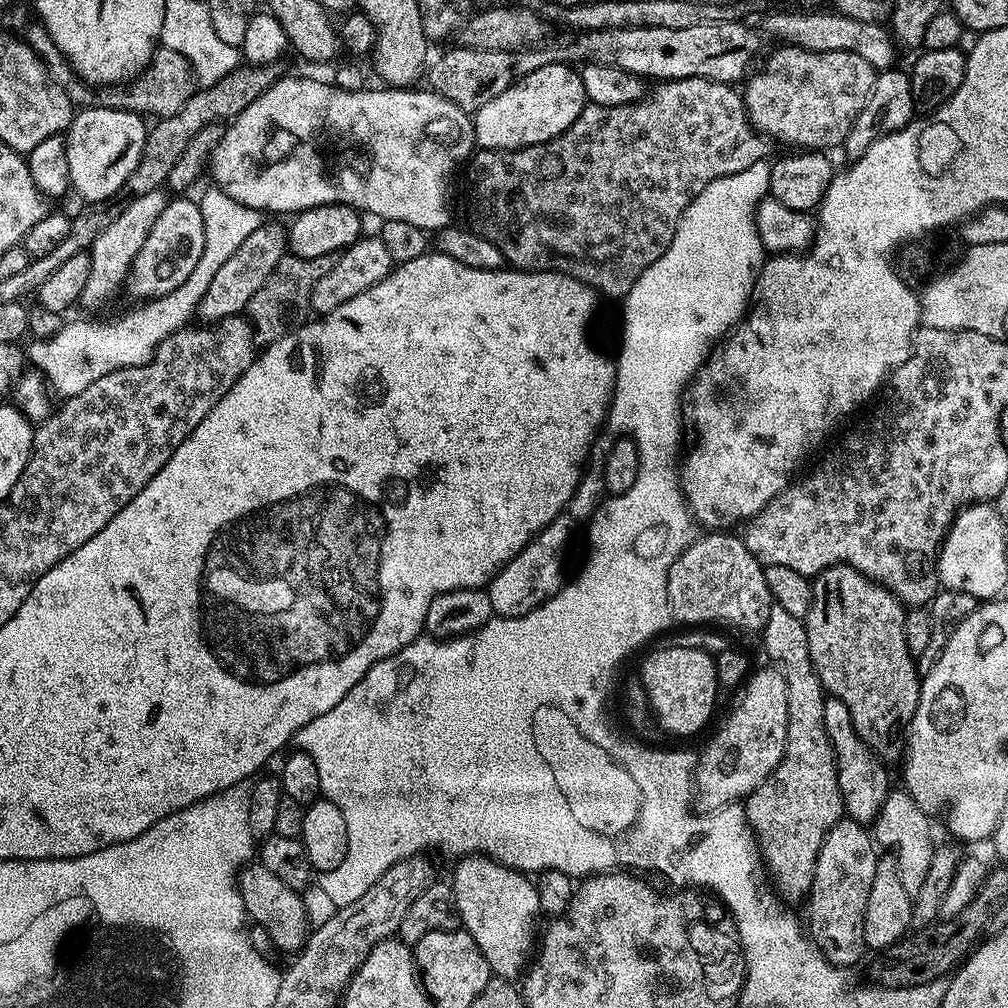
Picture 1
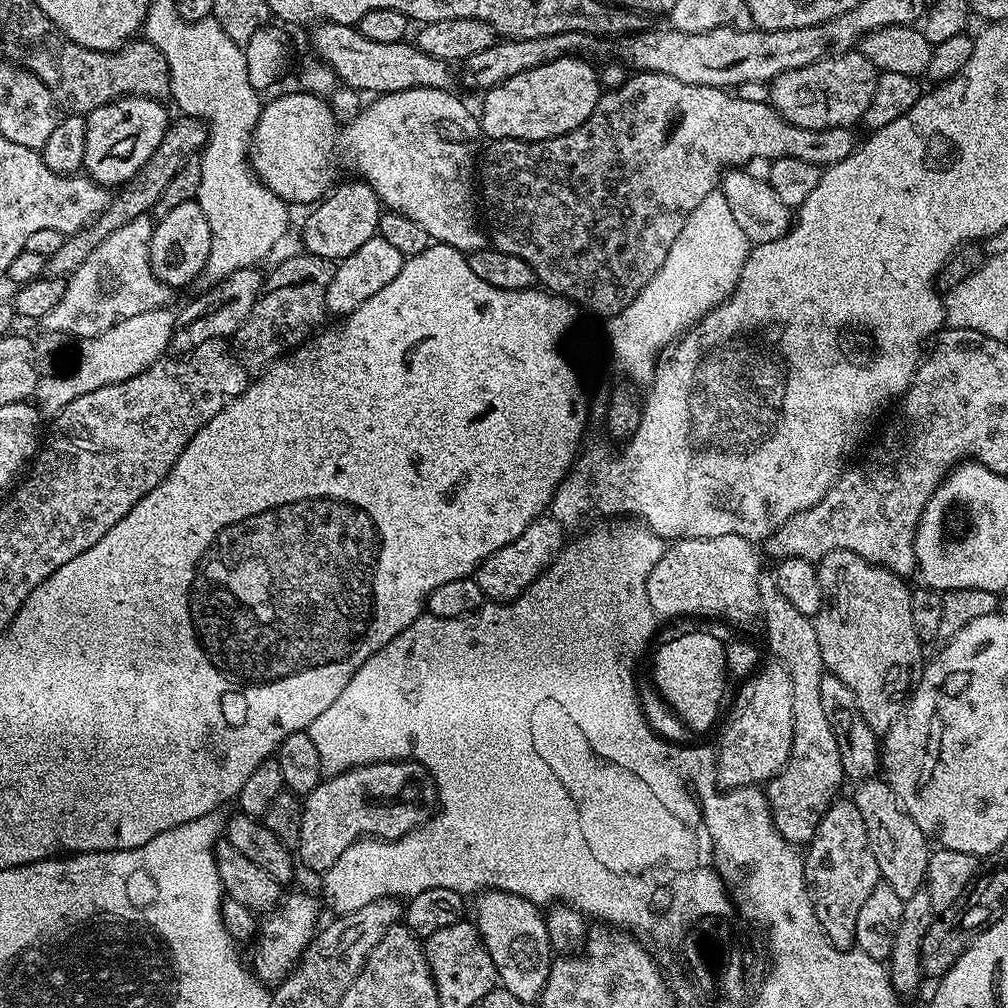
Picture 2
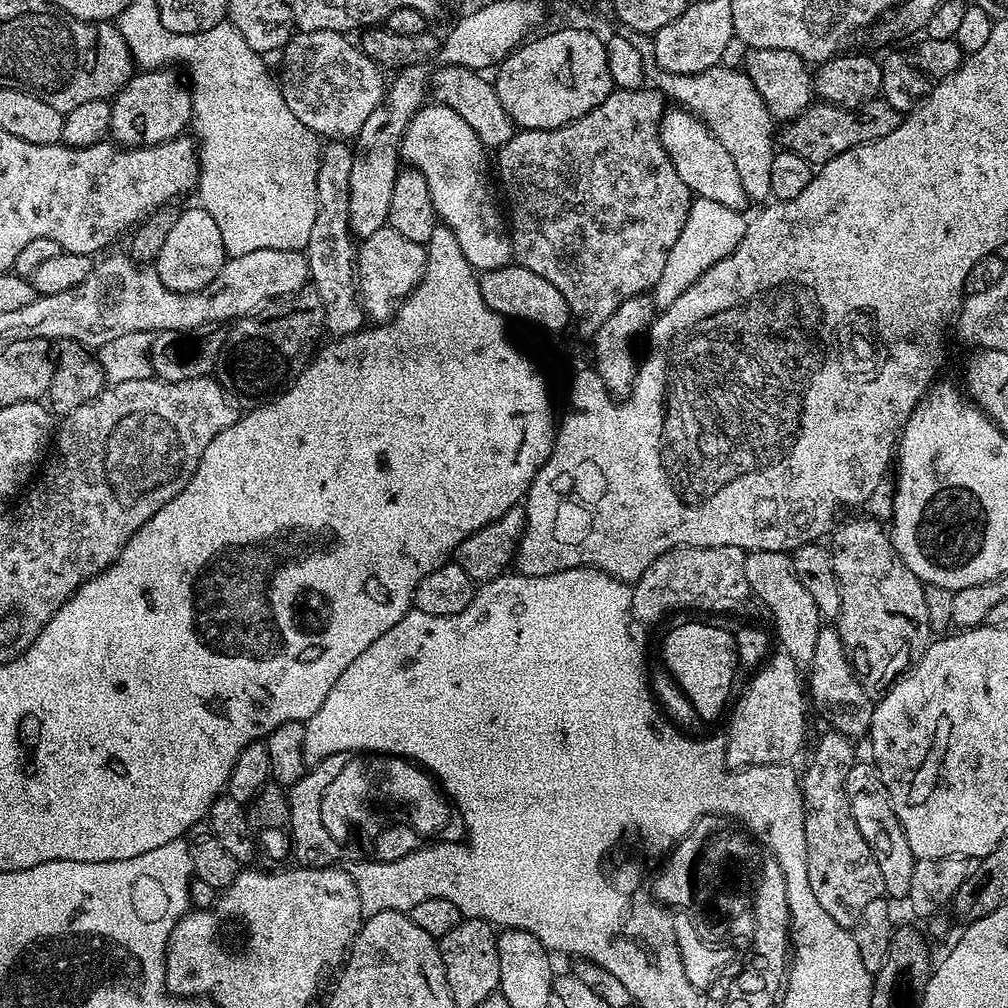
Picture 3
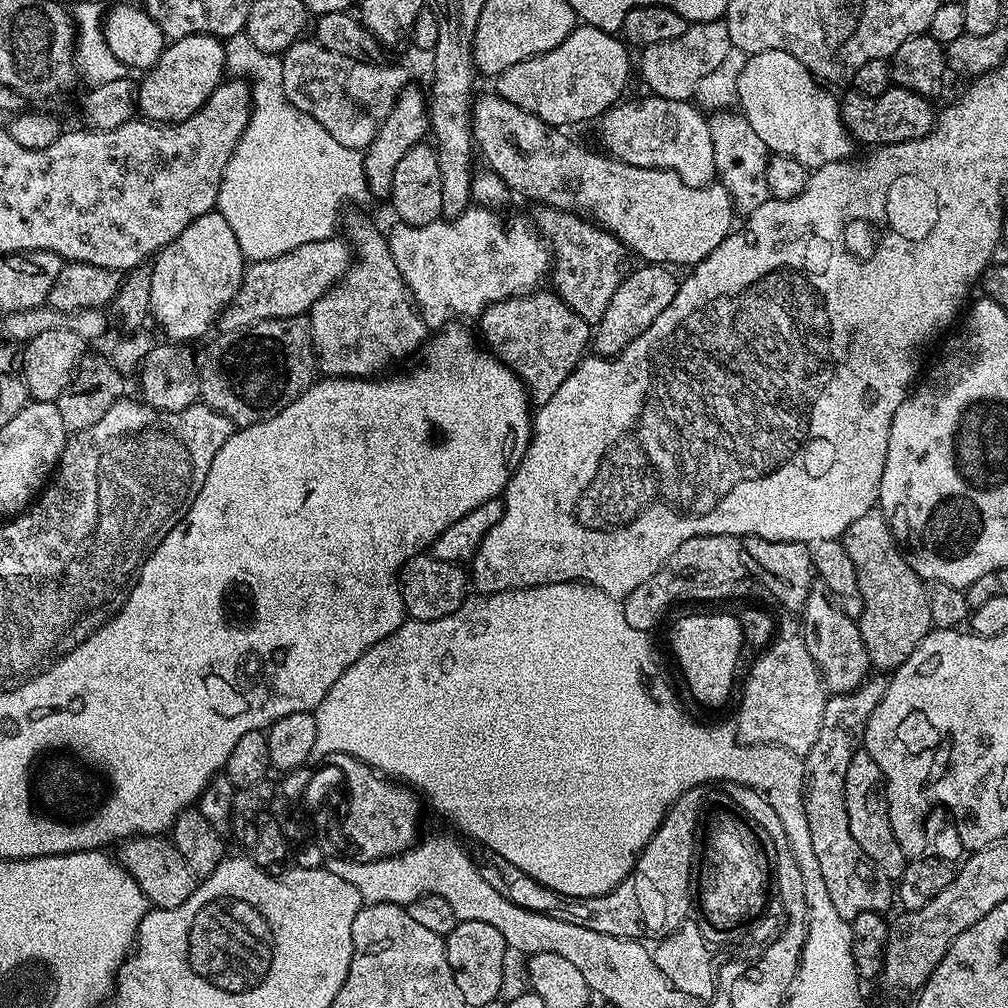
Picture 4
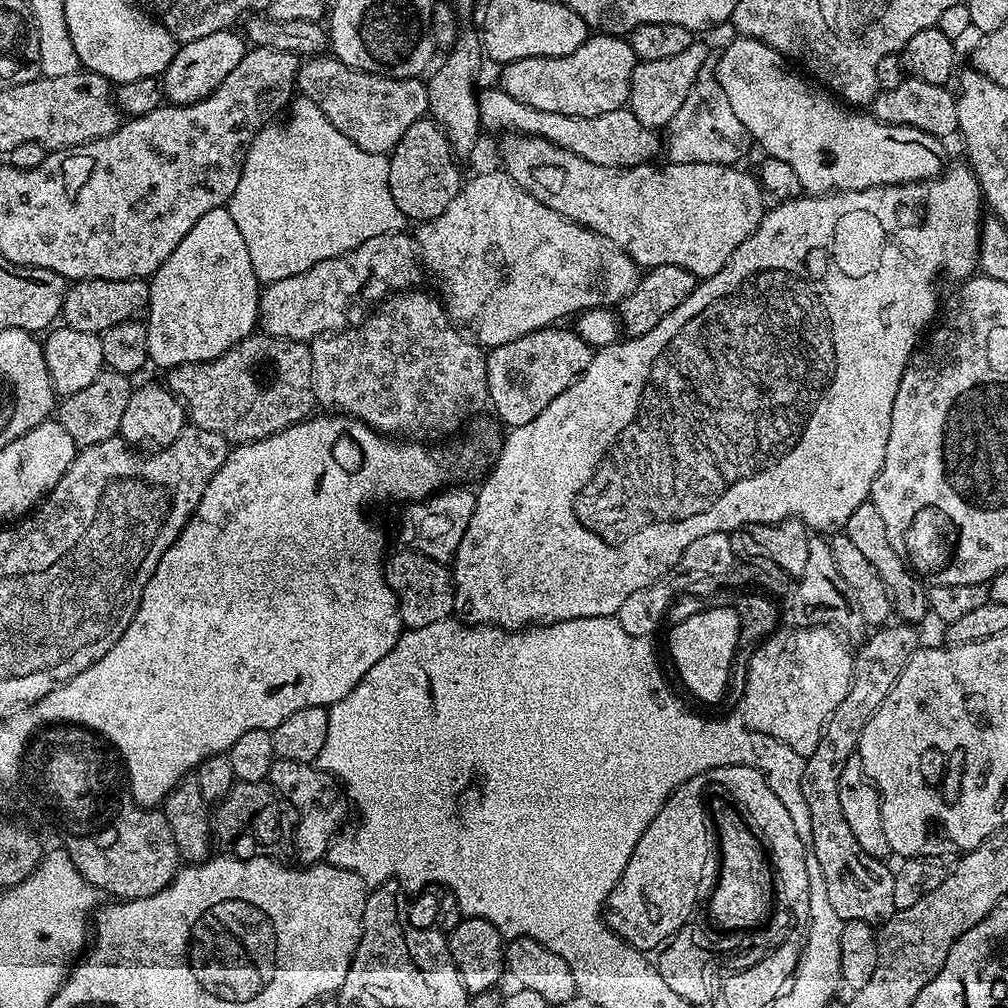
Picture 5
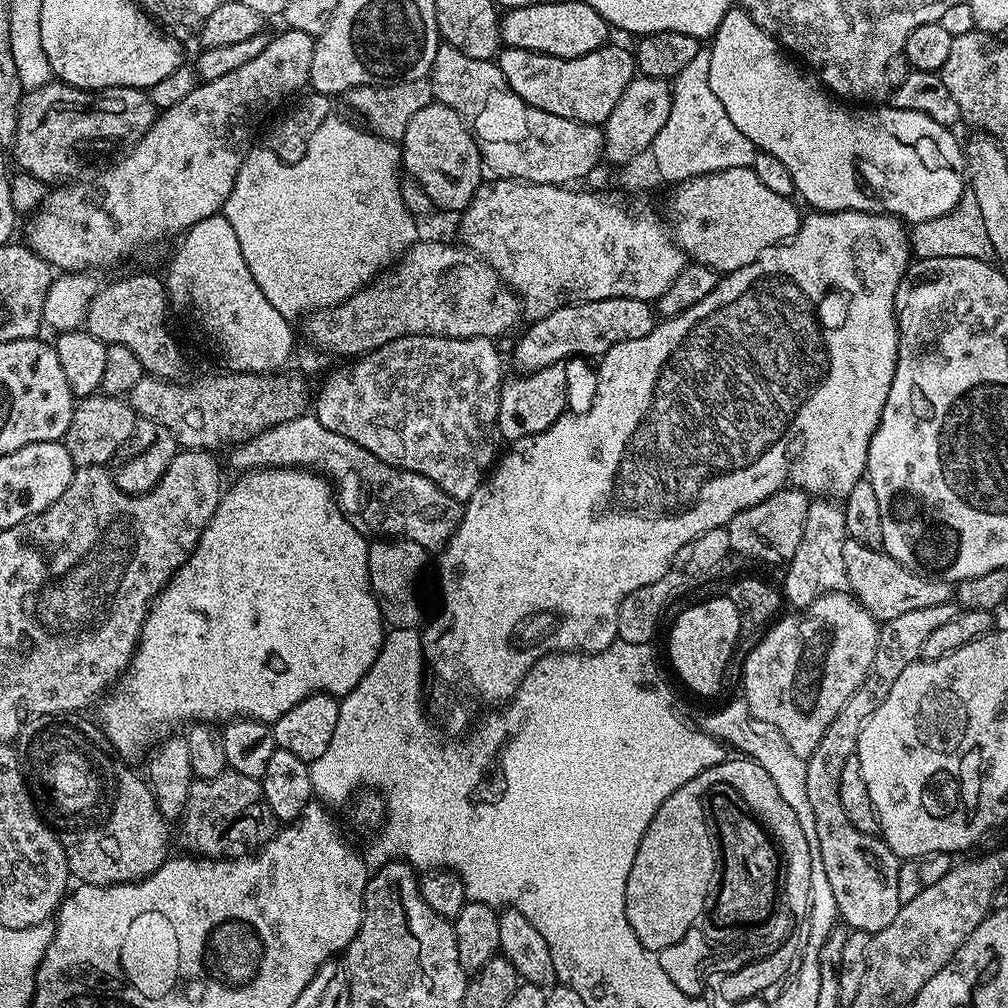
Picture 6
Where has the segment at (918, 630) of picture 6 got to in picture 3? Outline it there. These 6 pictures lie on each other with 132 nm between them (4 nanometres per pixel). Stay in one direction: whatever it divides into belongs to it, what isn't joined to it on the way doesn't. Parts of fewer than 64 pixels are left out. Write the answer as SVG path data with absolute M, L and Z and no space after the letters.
M828 730L825 733L808 760L808 769L802 772L806 862L810 887L814 889L822 910L826 910L838 926L852 930L868 903L885 895L884 883L882 870L878 870L878 862L866 838L862 838L854 814L850 814L850 802L844 789L846 778L858 760L856 748L852 745L855 743L841 732Z

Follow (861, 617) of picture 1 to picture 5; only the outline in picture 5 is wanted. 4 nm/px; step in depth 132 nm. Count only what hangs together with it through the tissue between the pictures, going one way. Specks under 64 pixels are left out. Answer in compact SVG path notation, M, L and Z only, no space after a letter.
M871 502L858 506L858 510L854 510L854 514L850 514L850 518L844 523L842 532L850 538L850 542L854 542L854 546L858 546L858 550L862 550L864 557L870 558L874 570L878 570L882 582L892 596L895 615L901 621L917 622L916 620L929 615L928 593L925 585L908 567L904 557L900 555L900 549L893 546L890 538L886 538L886 525L882 513L878 511L878 506L874 506Z

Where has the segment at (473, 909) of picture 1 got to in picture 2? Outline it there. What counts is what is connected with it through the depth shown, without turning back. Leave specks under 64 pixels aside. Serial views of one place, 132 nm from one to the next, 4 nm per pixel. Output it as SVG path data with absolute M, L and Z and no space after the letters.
M489 890L479 893L474 923L482 942L494 958L499 987L510 990L526 1006L539 1001L554 959L552 943L546 930L545 913L526 898L509 892Z

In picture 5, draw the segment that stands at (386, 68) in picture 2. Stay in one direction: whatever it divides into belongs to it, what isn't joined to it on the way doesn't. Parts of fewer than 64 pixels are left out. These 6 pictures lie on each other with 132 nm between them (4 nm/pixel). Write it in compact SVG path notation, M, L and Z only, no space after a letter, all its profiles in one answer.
M504 134L499 137L500 140L500 160L502 163L502 171L522 190L526 190L529 194L542 202L544 206L550 207L558 214L570 221L573 221L580 227L589 228L590 231L602 234L608 241L618 245L633 261L637 267L650 269L657 268L662 265L682 266L686 270L697 276L697 279L708 279L724 268L726 262L738 248L757 229L761 224L761 218L764 217L766 211L766 198L763 189L760 187L760 181L755 175L752 176L748 172L743 172L740 166L730 164L707 164L706 162L686 162L685 164L673 164L664 162L661 168L655 168L655 163L645 162L643 164L635 164L629 168L619 168L616 164L610 166L598 166L598 162L586 162L586 158L582 158L578 154L574 154L570 150L566 150L557 144L551 144L549 140L544 140L540 136L525 136L523 134Z

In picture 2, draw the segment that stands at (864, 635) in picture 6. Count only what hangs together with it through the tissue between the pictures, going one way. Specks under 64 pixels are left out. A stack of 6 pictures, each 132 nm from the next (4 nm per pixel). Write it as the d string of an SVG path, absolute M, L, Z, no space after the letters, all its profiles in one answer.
M779 662L765 663L759 670L753 672L751 676L739 685L740 693L736 696L736 713L732 716L732 721L728 724L728 729L724 732L724 737L718 743L718 755L716 757L716 782L721 789L727 790L729 788L750 788L753 786L763 785L765 782L772 779L772 777L779 774L784 769L784 763L792 755L792 731L794 730L794 689L790 687L790 674L788 669Z

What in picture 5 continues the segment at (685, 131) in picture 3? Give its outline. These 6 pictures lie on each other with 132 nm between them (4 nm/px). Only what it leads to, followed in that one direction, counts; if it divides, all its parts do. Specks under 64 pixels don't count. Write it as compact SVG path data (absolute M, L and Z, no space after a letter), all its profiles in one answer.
M492 86L485 92L483 89L478 99L480 122L487 131L489 128L495 134L505 132L540 136L551 144L557 144L586 158L586 162L598 162L598 166L616 164L619 168L629 168L651 161L656 158L652 156L661 155L662 152L661 133L657 129L642 126L642 122L638 122L638 118L627 106L597 116L550 114L546 110L534 110L534 106L522 106L522 102L514 102L514 98L510 98L510 94L506 94L498 86Z

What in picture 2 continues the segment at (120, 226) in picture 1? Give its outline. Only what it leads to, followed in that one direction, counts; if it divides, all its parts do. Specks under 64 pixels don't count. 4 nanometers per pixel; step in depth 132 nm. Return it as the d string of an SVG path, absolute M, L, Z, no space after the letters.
M143 215L138 218L134 218L133 221L128 222L120 229L116 230L100 246L94 248L93 253L90 254L86 262L78 266L76 272L67 277L66 287L62 294L62 302L58 302L58 306L54 306L54 310L50 310L50 314L46 314L42 319L38 321L39 327L45 332L61 332L65 338L79 338L80 340L89 340L94 338L98 334L102 334L106 330L110 330L110 326L114 326L118 322L122 322L126 318L134 318L136 314L146 314L148 310L158 310L159 308L169 307L173 302L172 296L174 296L173 289L169 288L167 284L163 284L162 281L154 274L152 269L152 230L154 227L154 220L151 215Z

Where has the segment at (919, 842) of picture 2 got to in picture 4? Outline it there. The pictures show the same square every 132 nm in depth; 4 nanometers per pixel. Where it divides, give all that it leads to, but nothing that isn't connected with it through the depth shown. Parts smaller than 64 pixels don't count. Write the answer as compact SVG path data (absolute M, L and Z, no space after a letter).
M867 750L856 752L854 758L850 758L850 766L846 766L844 801L846 818L850 818L850 834L854 834L854 842L862 846L862 850L889 880L899 881L900 875L904 873L906 857L890 826L884 771L880 769L878 762L874 762Z

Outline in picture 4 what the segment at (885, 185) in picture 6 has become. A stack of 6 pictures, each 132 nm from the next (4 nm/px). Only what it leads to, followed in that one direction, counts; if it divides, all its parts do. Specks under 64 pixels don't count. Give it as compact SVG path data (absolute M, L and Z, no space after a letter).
M754 52L751 53L750 58L745 62L745 69L738 77L738 108L742 115L752 124L755 133L765 142L769 153L778 156L793 156L798 158L798 162L807 164L809 166L819 166L822 164L829 164L830 162L838 162L841 158L847 157L848 144L850 145L850 133L848 127L843 124L840 119L840 100L834 98L828 92L824 92L825 85L817 81L816 77L809 74L805 68L800 67L797 60L794 60L790 54L785 52Z

